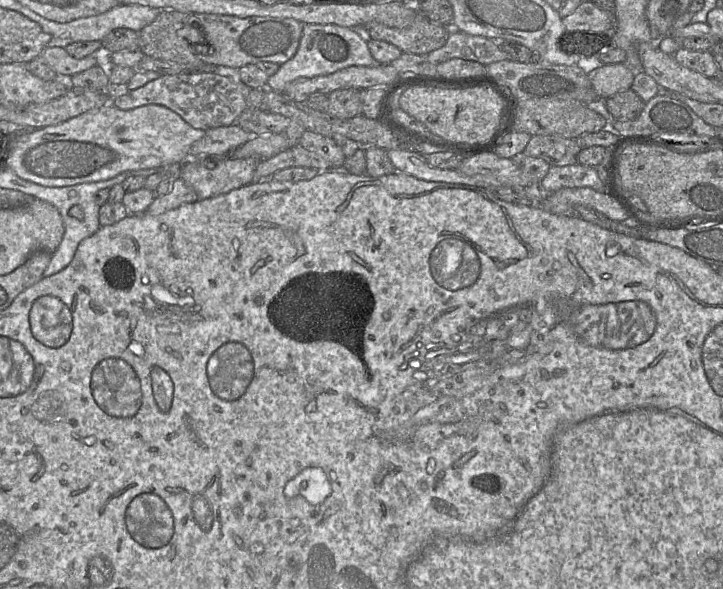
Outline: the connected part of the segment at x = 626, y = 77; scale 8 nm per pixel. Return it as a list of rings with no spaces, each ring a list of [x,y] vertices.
[[[624,63],[607,64],[587,74],[593,89],[600,99],[631,89],[634,73]]]

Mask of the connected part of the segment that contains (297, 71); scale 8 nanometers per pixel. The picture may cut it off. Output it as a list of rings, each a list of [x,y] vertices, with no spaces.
[[[304,24],[296,54],[280,65],[272,75],[266,88],[283,93],[285,87],[298,78],[313,78],[332,74],[350,66],[370,67],[376,65],[367,45],[367,38],[358,28],[347,28],[336,24]]]

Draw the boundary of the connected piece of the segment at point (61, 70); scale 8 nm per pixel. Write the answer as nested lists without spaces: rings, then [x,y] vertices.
[[[46,47],[40,58],[49,65],[61,79],[67,80],[73,75],[100,63],[99,52],[100,51],[96,51],[83,59],[76,59],[72,57],[65,48]]]

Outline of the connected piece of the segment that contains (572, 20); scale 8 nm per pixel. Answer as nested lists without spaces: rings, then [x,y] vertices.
[[[583,1],[572,14],[563,18],[563,24],[565,27],[565,31],[567,32],[581,31],[586,33],[599,34],[602,36],[606,36],[610,40],[611,44],[611,39],[616,33],[617,28],[615,7],[614,12],[607,11],[599,8],[591,1]]]

